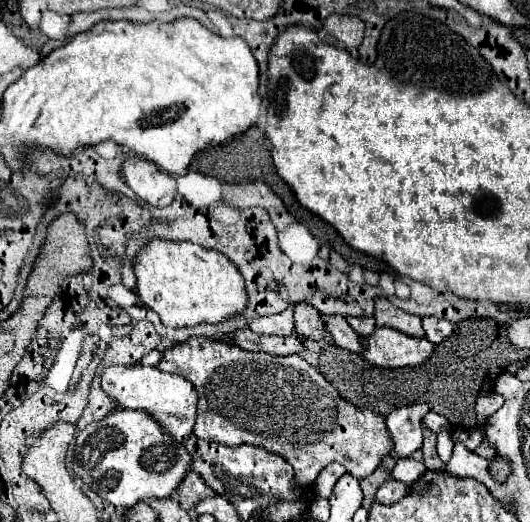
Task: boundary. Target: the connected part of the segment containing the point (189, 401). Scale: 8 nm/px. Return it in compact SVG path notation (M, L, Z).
M135 365L135 367L107 367L103 371L103 389L125 409L145 409L151 413L179 443L185 443L197 419L197 391L191 381L185 381L181 375L171 375L153 367Z

